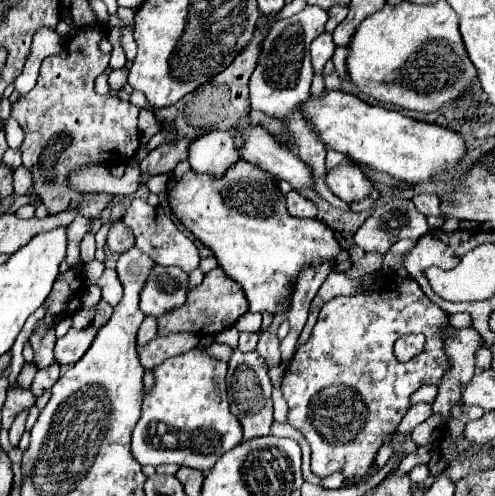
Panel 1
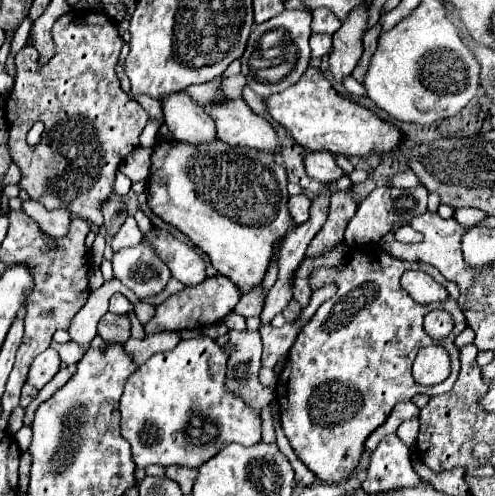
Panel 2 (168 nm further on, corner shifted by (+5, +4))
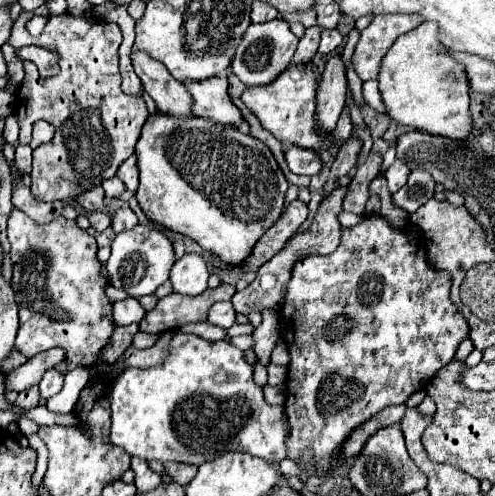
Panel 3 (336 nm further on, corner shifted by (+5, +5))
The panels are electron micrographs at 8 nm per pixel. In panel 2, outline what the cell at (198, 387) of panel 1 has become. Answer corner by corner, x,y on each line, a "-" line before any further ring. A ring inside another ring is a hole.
199,334
191,340
181,340
179,346
169,352
153,354
143,366
137,368
135,374
131,374
121,396
121,436
131,444
133,462
139,468
145,468
149,464
177,464
183,468
199,468
231,442
253,446
253,442
261,440
259,414
245,406
241,398
223,390
225,364
225,350
219,348
217,342
207,334

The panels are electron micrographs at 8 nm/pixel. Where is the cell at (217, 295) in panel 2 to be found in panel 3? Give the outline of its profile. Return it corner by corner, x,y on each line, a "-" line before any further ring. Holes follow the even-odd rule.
219,285
217,289
207,289
197,297
187,297
171,293
143,317
139,329
143,333
167,333
181,329
187,323
199,323
207,319
207,311
217,301
229,301
235,295
233,285

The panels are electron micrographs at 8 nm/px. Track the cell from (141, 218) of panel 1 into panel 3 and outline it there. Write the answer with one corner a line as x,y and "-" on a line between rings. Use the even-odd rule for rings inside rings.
185,253
171,269
173,291
181,295
201,295
207,289
209,269
201,255

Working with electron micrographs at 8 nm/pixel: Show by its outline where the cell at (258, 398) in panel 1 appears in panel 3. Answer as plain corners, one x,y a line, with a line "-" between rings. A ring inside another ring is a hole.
263,309
261,317
263,317
263,321
253,331
253,339
255,339
255,353
257,353
258,361
267,366
273,347
279,339
279,323
277,323
277,311
275,309

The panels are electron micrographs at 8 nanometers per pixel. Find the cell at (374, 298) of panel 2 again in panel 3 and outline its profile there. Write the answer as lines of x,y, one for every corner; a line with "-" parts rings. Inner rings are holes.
363,215
361,223
353,225
353,227
341,227
341,245
335,253
323,257
323,255
309,255
299,259
293,269
291,269
291,279
287,283
287,297
279,309
279,325
281,325
281,337
289,347
291,353
291,363
289,363
289,375
287,375
287,417
289,417
289,425
291,425
291,433
287,437
287,449
289,449
289,459
297,461
299,453
303,449
313,449
315,451
315,459
319,463
319,467
315,469
315,475
327,475
331,473
333,465
337,463
337,451
343,445
343,441
349,437
349,433
359,427
361,423
365,423
367,419
371,419
375,413
379,413
381,409
389,407
389,405
401,405
407,401
407,397
415,391
421,391
429,385
429,381
435,377
435,373
445,367
459,343
463,339
469,337
469,325
465,321
465,317
457,311
455,305
451,305
449,299
449,291
451,291
451,275
447,271
439,271
439,269
431,269
429,261
427,261
427,247
425,243
415,237
411,239
407,229
393,229
387,219
383,219
381,215

